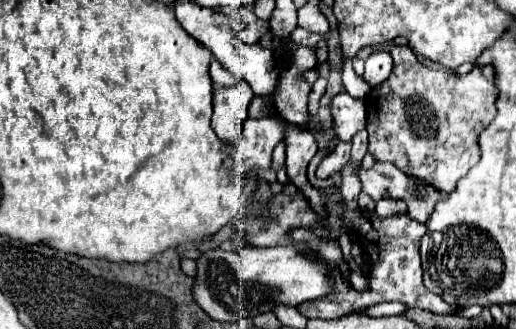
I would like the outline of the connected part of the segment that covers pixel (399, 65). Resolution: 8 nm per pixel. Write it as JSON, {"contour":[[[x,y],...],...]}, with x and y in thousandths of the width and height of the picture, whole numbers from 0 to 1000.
{"contour":[[[762,140],[762,219],[758,231],[707,292],[715,322],[711,401],[715,401],[715,462],[731,492],[762,492],[773,517],[808,535],[859,584],[878,584],[890,541],[897,541],[909,511],[928,492],[928,407],[963,353],[963,261],[955,201],[917,207],[909,225],[882,225],[878,213],[835,213],[808,182],[793,140]]]}

